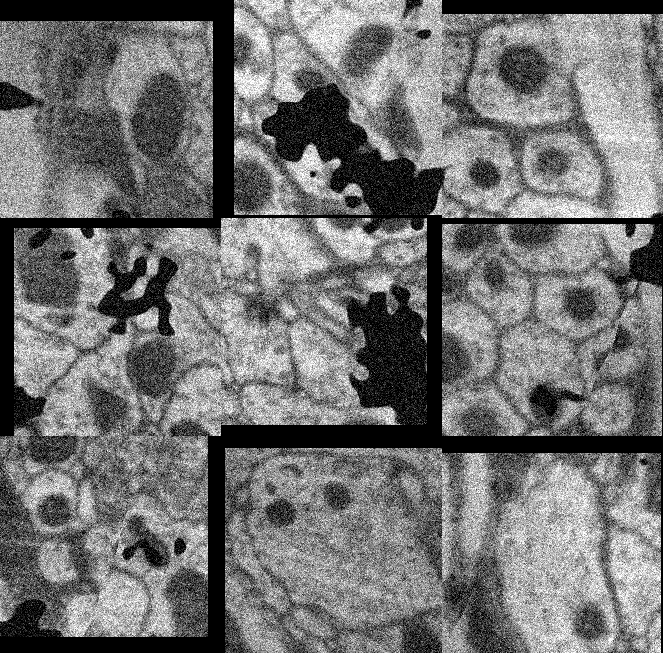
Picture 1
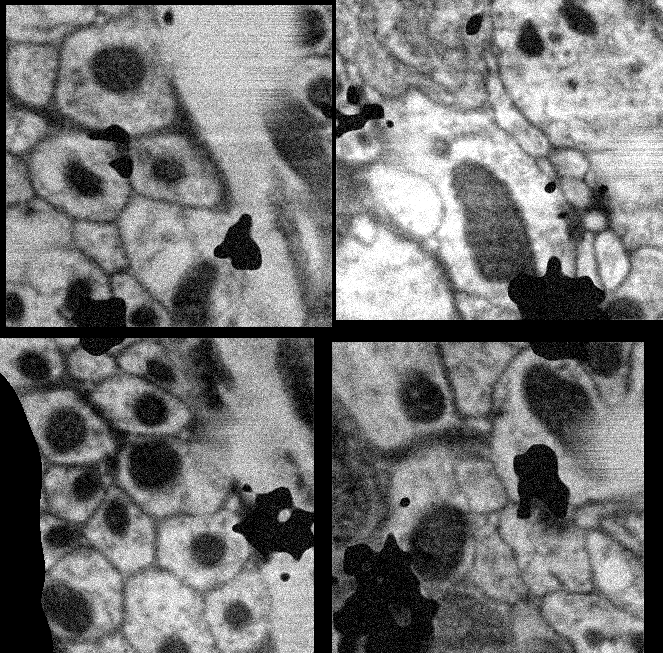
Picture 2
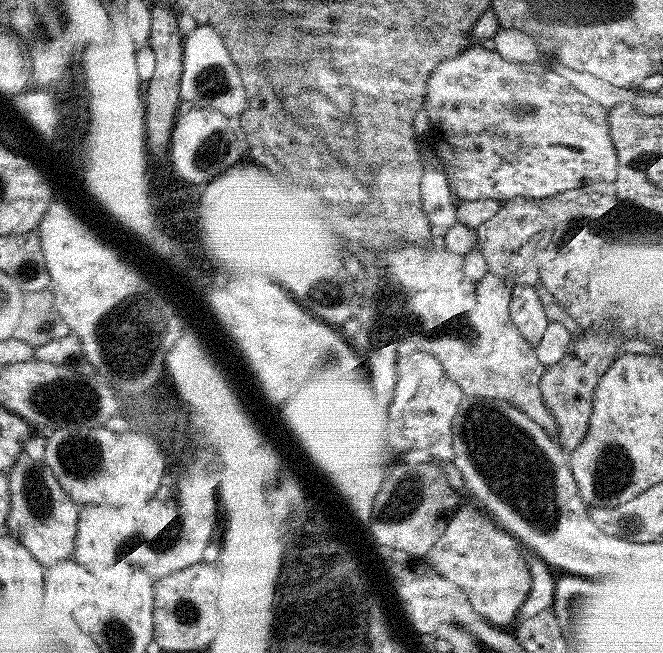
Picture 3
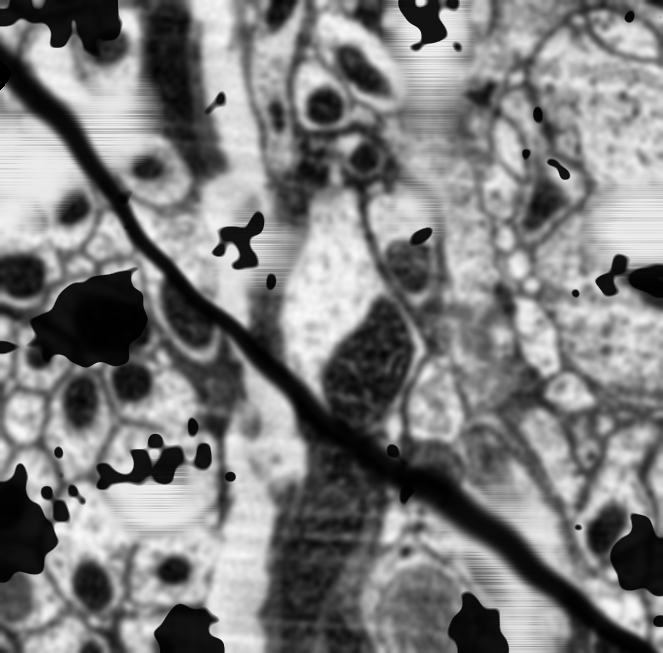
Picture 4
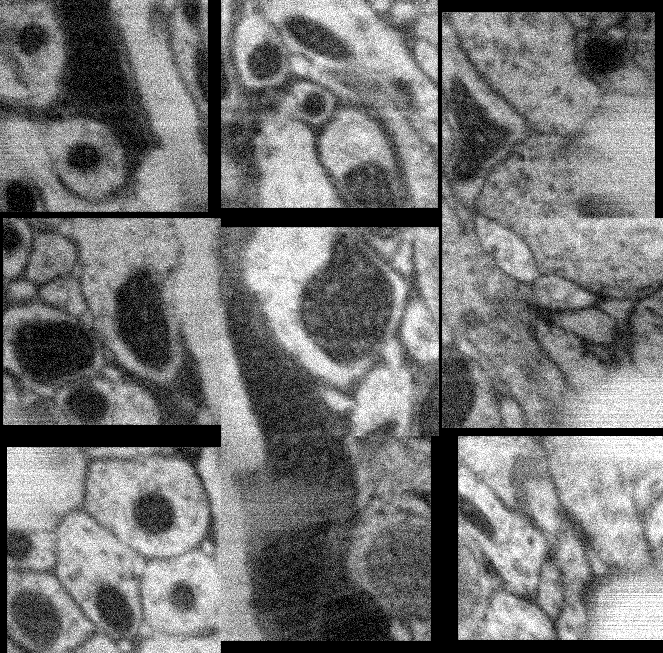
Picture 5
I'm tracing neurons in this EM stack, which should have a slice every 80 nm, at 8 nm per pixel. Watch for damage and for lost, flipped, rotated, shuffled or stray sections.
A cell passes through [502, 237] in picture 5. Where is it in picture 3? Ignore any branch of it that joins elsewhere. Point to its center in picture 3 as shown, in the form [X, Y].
[525, 306]

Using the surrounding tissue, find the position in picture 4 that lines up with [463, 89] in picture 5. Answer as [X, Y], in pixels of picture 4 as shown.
[540, 141]

